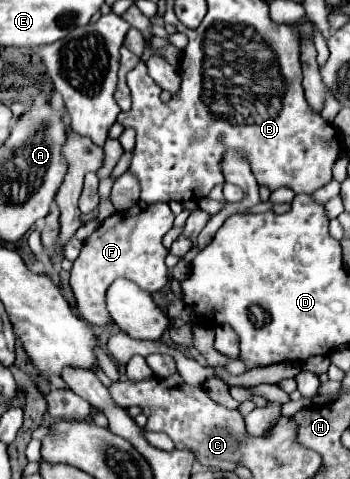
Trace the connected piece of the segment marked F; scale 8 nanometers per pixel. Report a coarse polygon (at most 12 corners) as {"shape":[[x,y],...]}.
{"shape":[[139,201],[85,239],[69,279],[79,317],[113,323],[117,277],[169,285],[161,239],[175,215]]}

